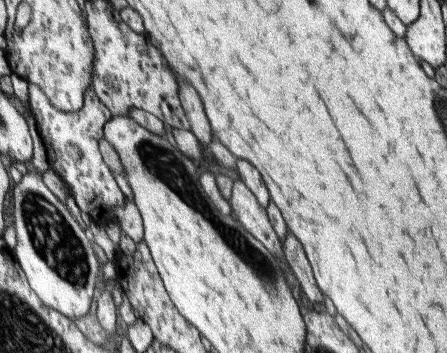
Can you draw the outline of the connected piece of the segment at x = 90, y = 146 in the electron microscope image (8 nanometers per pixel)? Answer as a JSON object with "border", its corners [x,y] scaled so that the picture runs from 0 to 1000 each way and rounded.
{"border":[[[63,241],[63,303],[103,416],[107,462],[121,479],[121,490],[143,513],[170,586],[183,603],[192,603],[201,626],[237,637],[246,620],[255,620],[246,586],[277,586],[282,575],[282,558],[268,547],[260,507],[246,490],[219,422],[219,399],[233,388],[233,348],[251,337],[251,320],[237,297],[228,297],[206,246],[197,246],[197,258],[188,263],[183,309],[148,320],[112,297],[112,286],[98,275],[85,241]]]}

